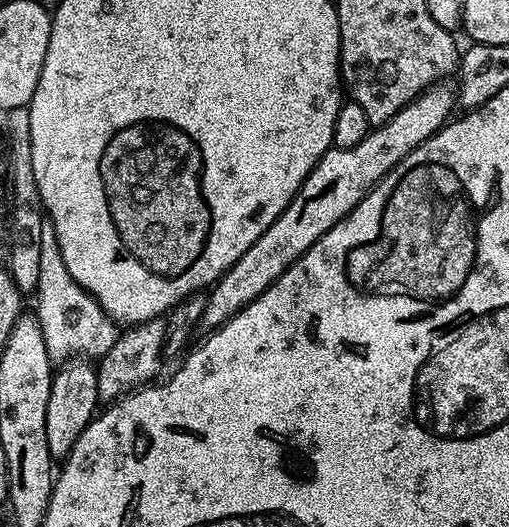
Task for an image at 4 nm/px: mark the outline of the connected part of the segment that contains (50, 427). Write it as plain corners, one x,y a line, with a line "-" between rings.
67,359
53,370
48,395
48,415
44,415
44,431
48,435
51,458
64,459
72,451
84,427
93,421
100,409
98,370
89,360

